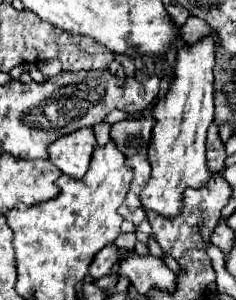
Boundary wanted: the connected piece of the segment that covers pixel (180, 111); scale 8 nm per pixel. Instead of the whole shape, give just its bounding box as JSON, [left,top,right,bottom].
[140,35,214,217]

